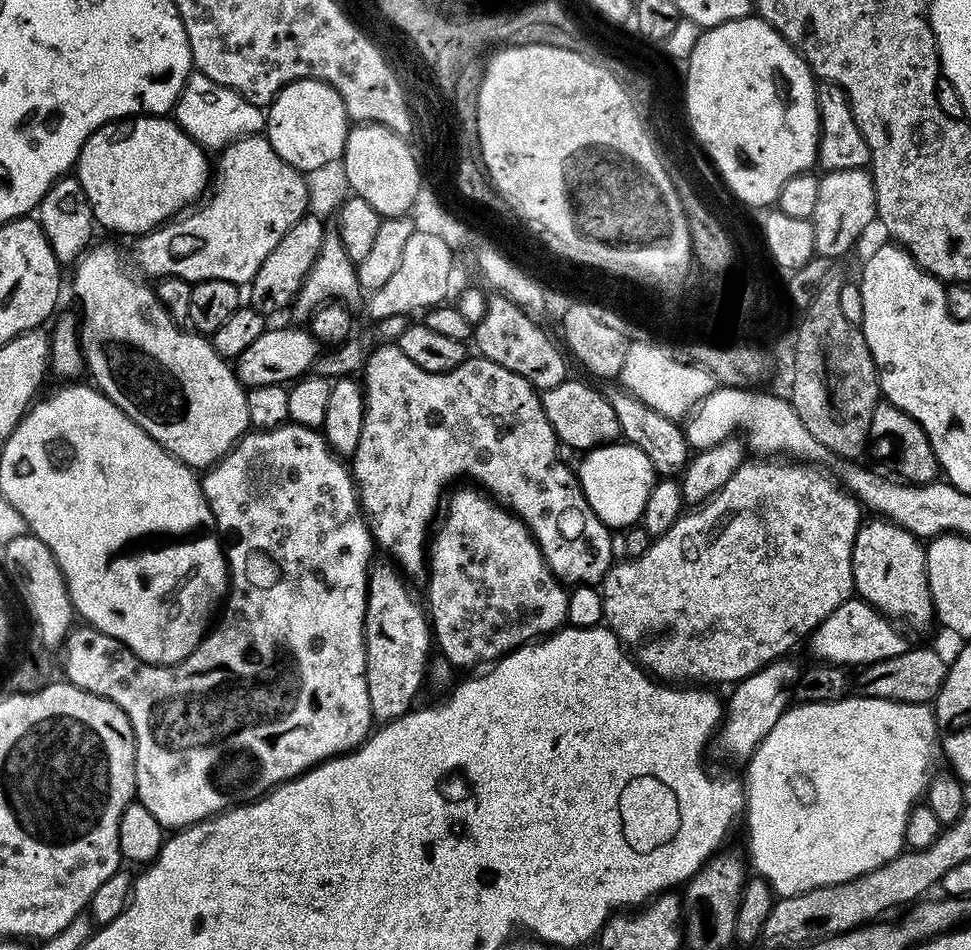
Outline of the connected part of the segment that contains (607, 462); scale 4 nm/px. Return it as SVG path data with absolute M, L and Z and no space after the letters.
M627 442L602 444L585 451L583 456L584 461L578 467L578 479L594 514L598 514L600 521L607 524L609 529L633 527L643 517L646 498L650 498L650 490L658 479L650 459L642 454L642 450L638 450L638 446Z

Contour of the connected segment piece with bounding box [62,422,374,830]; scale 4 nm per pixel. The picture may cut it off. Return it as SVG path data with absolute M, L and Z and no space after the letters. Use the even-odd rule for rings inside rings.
M289 422L274 430L252 430L241 436L238 443L217 464L203 473L202 487L212 511L215 531L227 541L228 557L226 603L223 605L222 615L215 621L204 641L185 660L177 664L147 664L145 660L139 660L121 640L110 638L91 626L80 626L69 632L68 639L62 645L63 679L90 694L105 696L107 700L114 701L124 711L126 718L130 718L130 726L136 739L135 799L142 806L146 806L150 814L154 814L156 821L165 830L186 828L189 824L208 820L230 808L259 800L276 785L301 776L323 760L331 760L334 756L351 752L368 739L374 728L370 694L366 690L364 649L364 615L368 597L368 573L374 560L374 541L360 506L356 482L352 479L349 465L329 448L323 431Z

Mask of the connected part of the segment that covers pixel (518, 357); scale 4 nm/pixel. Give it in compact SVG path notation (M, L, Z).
M493 295L488 301L486 314L474 326L474 345L476 344L475 351L479 355L485 356L490 362L498 362L498 366L506 366L506 370L526 378L526 382L543 393L569 379L569 361L561 345L557 341L556 345L536 323L533 317L507 296Z

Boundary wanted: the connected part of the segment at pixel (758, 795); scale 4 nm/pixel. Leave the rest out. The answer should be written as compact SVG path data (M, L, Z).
M859 694L849 695L842 700L834 702L822 702L821 704L801 704L789 707L788 711L782 714L782 718L778 718L778 726L774 726L774 730L770 730L770 734L766 734L766 738L758 746L758 750L752 756L751 760L747 761L748 780L746 779L746 817L748 816L748 856L750 868L752 868L759 879L765 880L769 888L777 897L782 896L797 896L800 892L809 892L815 888L824 888L827 884L841 884L842 882L850 882L854 878L858 878L862 874L866 874L870 870L874 870L878 866L882 866L887 860L893 860L895 856L899 856L905 851L904 831L906 830L906 818L912 813L912 809L917 807L918 801L925 795L929 785L930 774L928 771L932 768L932 744L934 748L933 737L937 735L938 729L936 726L936 718L933 709L926 704L907 704L906 702L894 702L893 700L883 700L882 698L870 698L869 696L861 696Z

